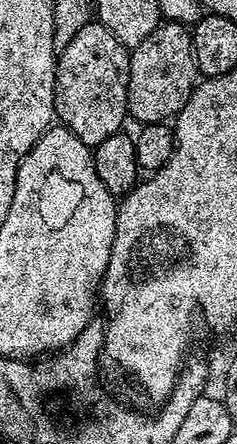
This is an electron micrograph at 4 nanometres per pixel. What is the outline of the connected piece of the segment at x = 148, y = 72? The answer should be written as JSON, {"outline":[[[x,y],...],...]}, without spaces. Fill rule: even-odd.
{"outline":[[[171,20],[161,21],[158,28],[154,28],[154,32],[150,32],[150,36],[146,36],[146,40],[142,40],[142,44],[131,47],[130,50],[130,76],[128,77],[128,108],[131,117],[137,118],[137,123],[147,124],[150,122],[168,122],[175,119],[176,115],[180,113],[180,109],[186,104],[186,100],[192,94],[194,83],[197,81],[198,71],[196,68],[196,61],[192,55],[192,32],[185,23],[173,22]]]}

